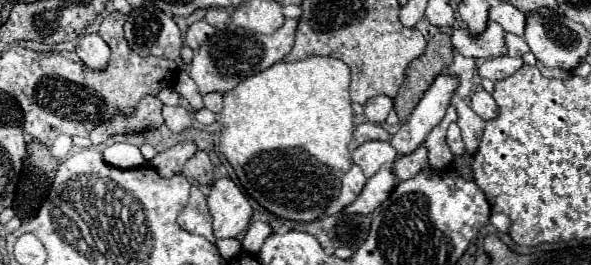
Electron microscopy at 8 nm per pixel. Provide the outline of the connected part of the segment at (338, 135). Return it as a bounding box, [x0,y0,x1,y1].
[220,56,354,222]

